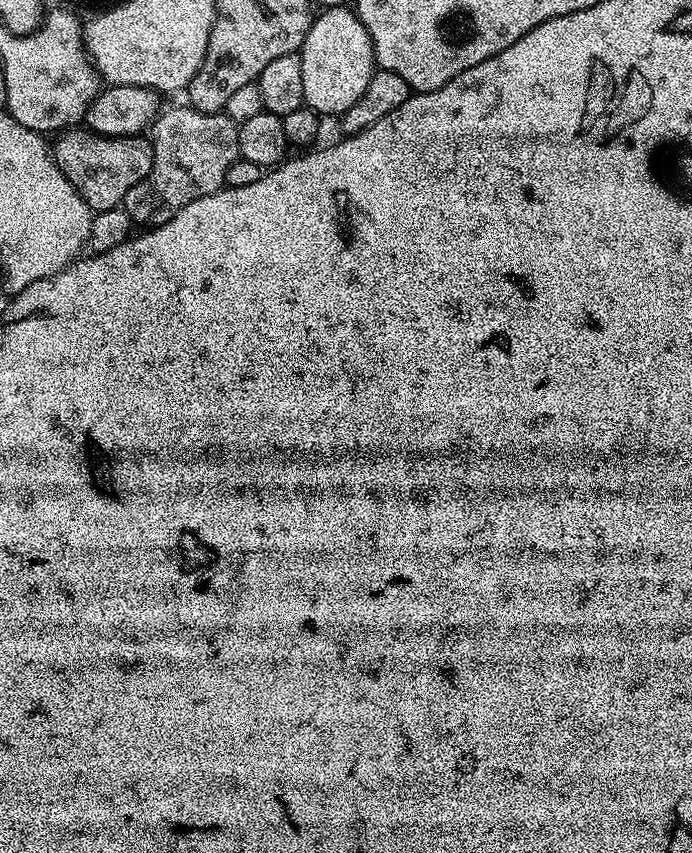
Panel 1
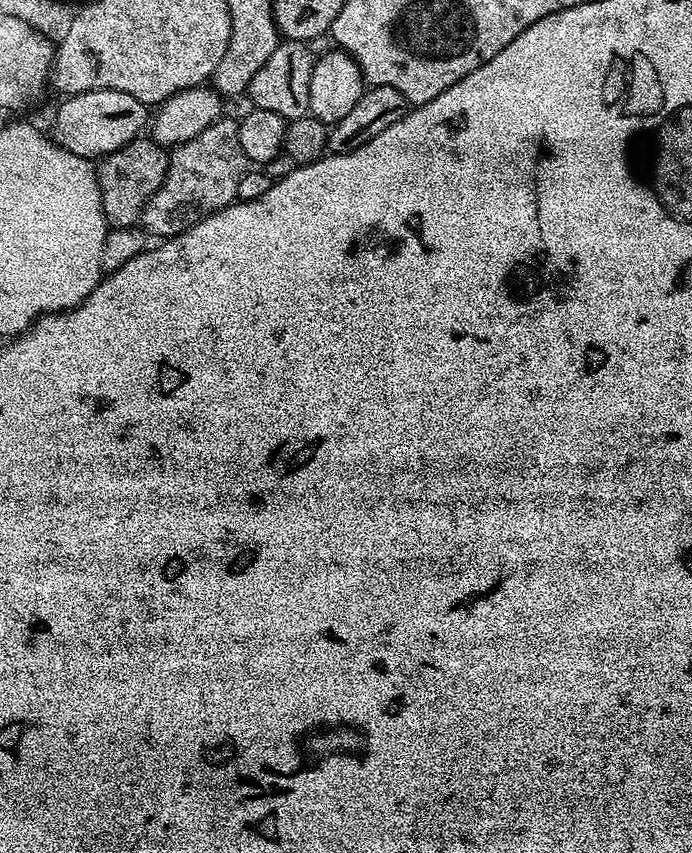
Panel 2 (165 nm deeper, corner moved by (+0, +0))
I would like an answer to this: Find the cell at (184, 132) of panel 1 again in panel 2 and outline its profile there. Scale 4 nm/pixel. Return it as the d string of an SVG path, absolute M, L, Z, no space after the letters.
M227 118L215 120L213 124L206 126L206 130L202 130L202 134L198 134L198 138L190 138L188 142L177 144L168 152L166 178L162 186L158 186L150 202L146 202L144 212L140 216L143 231L160 236L156 238L177 236L190 230L190 226L194 226L202 218L222 210L228 204L237 203L238 182L249 168L250 161L246 158L246 154L242 154L242 142L238 142L237 121L227 120Z

